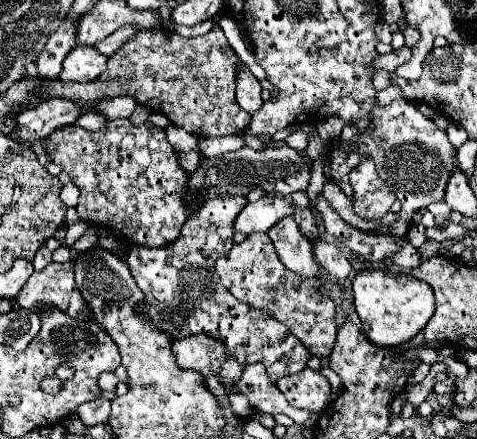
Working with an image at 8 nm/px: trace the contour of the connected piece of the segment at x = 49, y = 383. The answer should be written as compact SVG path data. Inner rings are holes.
M45 376L39 386L41 386L41 390L47 392L47 394L57 394L57 392L61 390L61 384L63 384L63 382L61 382L57 376Z

